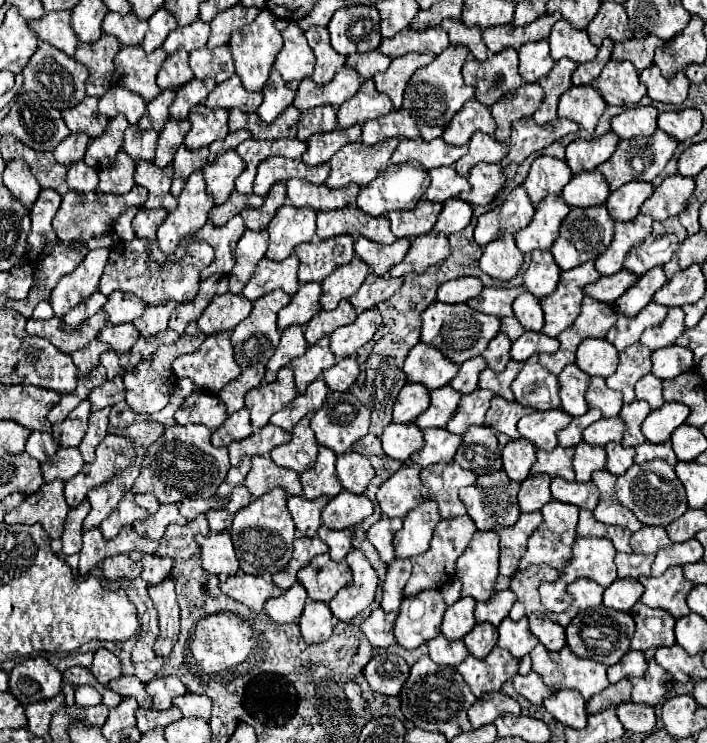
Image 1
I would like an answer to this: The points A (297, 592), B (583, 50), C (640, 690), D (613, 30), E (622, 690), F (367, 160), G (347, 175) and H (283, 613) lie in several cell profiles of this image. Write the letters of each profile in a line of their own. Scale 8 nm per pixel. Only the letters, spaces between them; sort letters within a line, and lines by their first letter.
A H
B
C
D
E
F G

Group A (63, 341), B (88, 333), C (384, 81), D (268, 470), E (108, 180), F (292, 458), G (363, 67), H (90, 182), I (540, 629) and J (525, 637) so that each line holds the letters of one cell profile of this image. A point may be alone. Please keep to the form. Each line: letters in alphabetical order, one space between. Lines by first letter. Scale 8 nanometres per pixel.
A B
C
D
E
F
G
H
I
J

